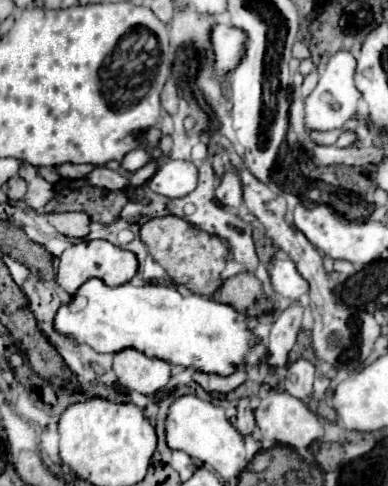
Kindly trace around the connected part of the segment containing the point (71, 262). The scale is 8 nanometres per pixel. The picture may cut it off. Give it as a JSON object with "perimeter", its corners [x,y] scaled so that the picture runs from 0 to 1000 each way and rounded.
{"perimeter":[[[216,494],[206,502],[186,502],[155,527],[155,551],[144,560],[144,580],[186,609],[227,572],[258,572],[278,580],[278,588],[304,588],[309,580],[335,580],[356,560],[356,531],[335,514],[314,514],[278,494]]]}

